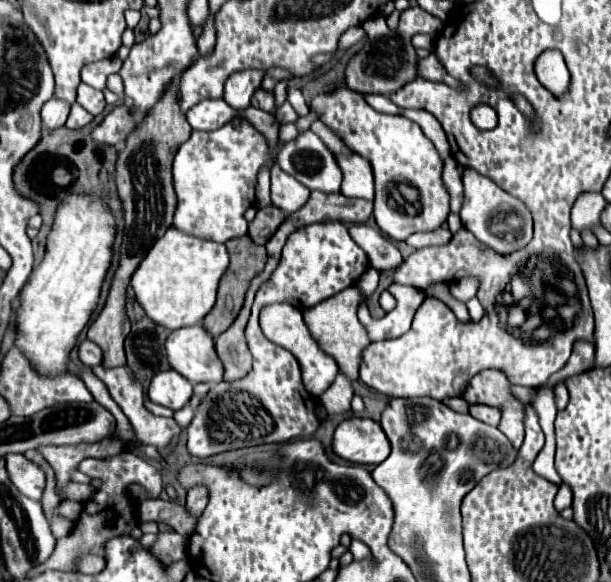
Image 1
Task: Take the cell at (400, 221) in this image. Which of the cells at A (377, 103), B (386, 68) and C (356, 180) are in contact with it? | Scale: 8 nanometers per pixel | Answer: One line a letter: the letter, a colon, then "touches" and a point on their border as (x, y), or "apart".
A: touches (378, 110)
B: touches (354, 90)
C: touches (353, 152)

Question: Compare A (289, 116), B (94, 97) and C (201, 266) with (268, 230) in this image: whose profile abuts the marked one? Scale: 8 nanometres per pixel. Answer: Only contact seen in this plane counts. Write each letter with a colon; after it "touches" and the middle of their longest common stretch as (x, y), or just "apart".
A: apart
B: apart
C: apart

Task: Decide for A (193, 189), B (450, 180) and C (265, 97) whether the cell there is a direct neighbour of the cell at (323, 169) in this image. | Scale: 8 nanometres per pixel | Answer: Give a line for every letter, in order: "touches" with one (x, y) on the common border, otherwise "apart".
A: touches (277, 153)
B: apart
C: apart

